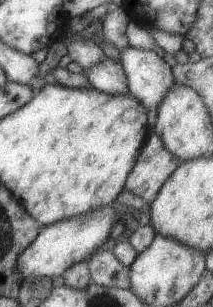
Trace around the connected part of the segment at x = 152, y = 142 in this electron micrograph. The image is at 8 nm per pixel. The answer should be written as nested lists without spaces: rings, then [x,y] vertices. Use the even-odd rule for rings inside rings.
[[[157,134],[149,135],[137,163],[126,179],[124,190],[152,204],[162,185],[165,185],[180,163],[176,155],[166,150]]]

